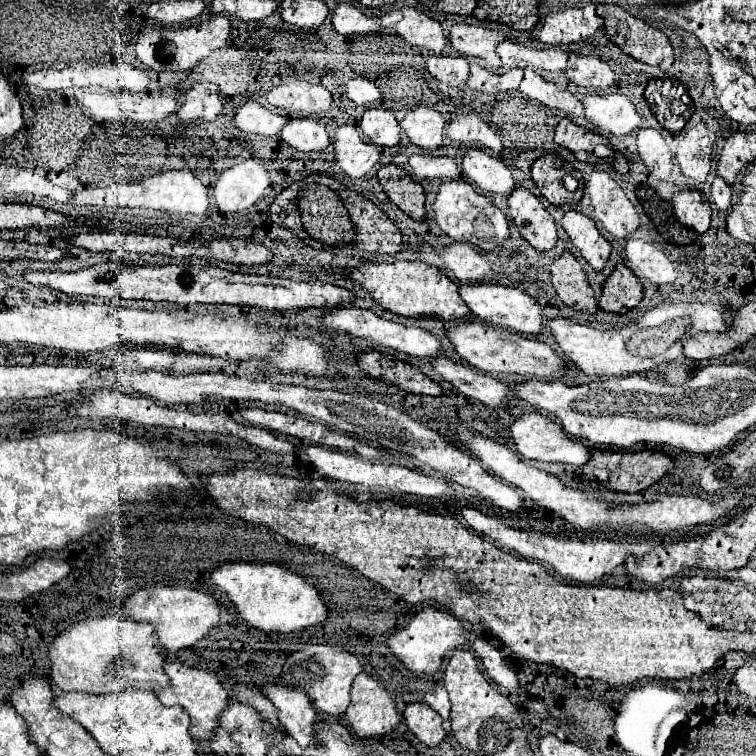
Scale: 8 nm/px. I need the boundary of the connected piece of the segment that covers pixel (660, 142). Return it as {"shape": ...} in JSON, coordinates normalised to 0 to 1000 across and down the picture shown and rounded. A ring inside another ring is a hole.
{"shape":[[[857,168],[857,171],[847,171],[844,173],[844,202],[847,205],[852,205],[854,208],[854,213],[860,213],[857,218],[862,218],[862,229],[870,234],[870,237],[886,237],[886,229],[889,229],[889,224],[886,224],[886,210],[889,210],[889,205],[886,205],[886,200],[884,200],[886,194],[884,194],[884,189],[881,189],[881,184],[868,173],[868,171],[862,171],[862,168]],[[876,202],[878,202],[878,208],[876,208]],[[870,216],[870,221],[876,221],[873,226],[865,221]]]}

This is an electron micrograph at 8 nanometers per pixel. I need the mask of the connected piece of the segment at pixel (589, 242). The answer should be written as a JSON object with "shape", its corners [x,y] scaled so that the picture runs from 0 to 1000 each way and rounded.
{"shape":[[[749,279],[743,287],[743,303],[757,316],[767,337],[788,356],[794,358],[807,337],[807,321],[794,311],[786,292],[767,282],[767,279]]]}

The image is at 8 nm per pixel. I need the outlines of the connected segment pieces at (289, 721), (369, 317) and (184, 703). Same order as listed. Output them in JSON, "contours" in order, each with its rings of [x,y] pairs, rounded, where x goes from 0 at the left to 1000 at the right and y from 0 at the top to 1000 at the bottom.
{"contours":[[[[352,906],[349,917],[360,927],[360,933],[368,938],[373,962],[384,970],[384,975],[389,975],[389,980],[397,988],[426,985],[421,983],[421,975],[415,972],[421,959],[418,938],[413,935],[410,925],[399,914],[368,909],[368,906]]],[[[452,406],[452,409],[444,409],[442,414],[434,414],[429,427],[434,433],[442,433],[442,435],[455,438],[455,440],[468,443],[468,446],[487,446],[487,448],[492,448],[492,451],[513,459],[513,462],[537,467],[542,472],[566,472],[566,475],[571,475],[574,470],[585,470],[585,451],[579,446],[574,446],[569,438],[556,435],[556,433],[537,433],[532,427],[505,422],[505,419],[495,417],[487,409],[474,409],[474,406],[460,406],[458,409],[458,406]]],[[[220,877],[217,888],[225,896],[225,909],[212,914],[209,925],[217,933],[238,933],[251,946],[251,972],[257,980],[278,980],[288,962],[288,946],[304,930],[302,914],[294,909],[286,893],[257,882],[246,882],[241,877]]]]}

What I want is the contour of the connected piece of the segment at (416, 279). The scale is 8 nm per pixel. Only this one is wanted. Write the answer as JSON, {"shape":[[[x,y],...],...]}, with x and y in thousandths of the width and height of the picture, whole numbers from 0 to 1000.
{"shape":[[[516,345],[516,348],[484,348],[463,364],[481,377],[495,398],[519,414],[537,419],[579,419],[585,425],[624,422],[616,401],[606,390],[606,377],[593,369],[582,356],[563,351],[561,345]]]}

